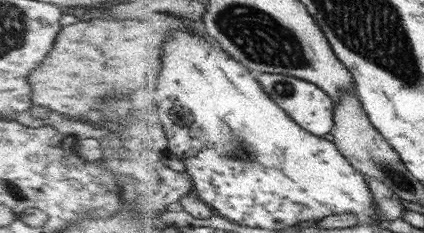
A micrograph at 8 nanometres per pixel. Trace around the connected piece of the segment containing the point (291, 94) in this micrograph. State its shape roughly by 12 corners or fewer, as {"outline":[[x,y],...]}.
{"outline":[[259,77],[264,89],[302,127],[335,131],[335,99],[305,79]]}

